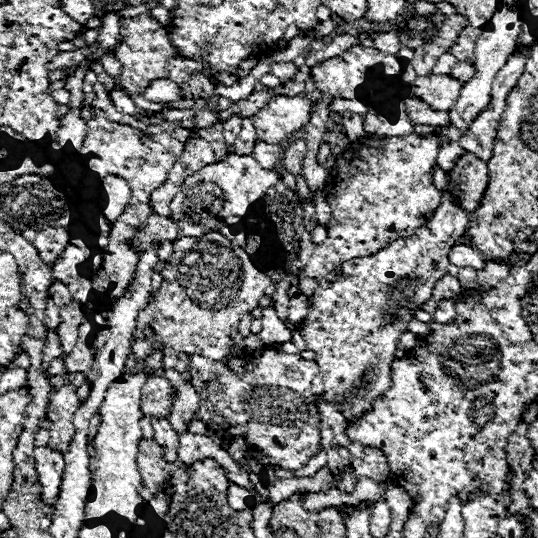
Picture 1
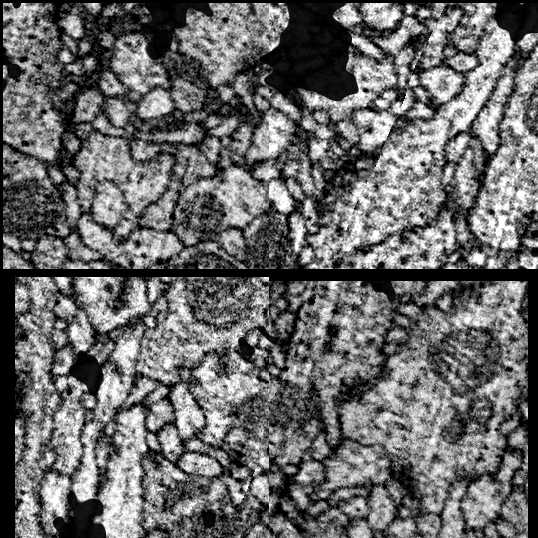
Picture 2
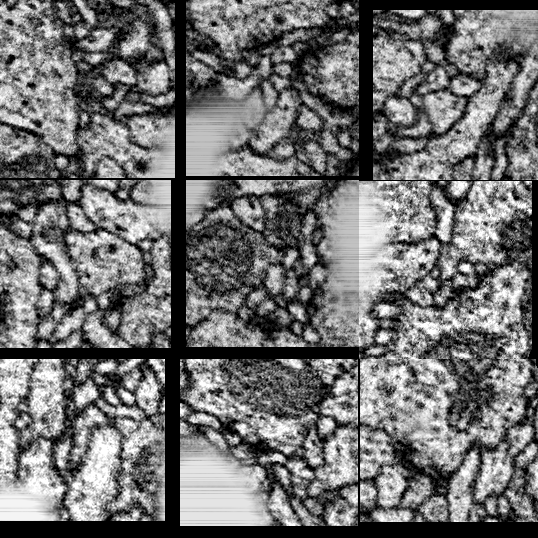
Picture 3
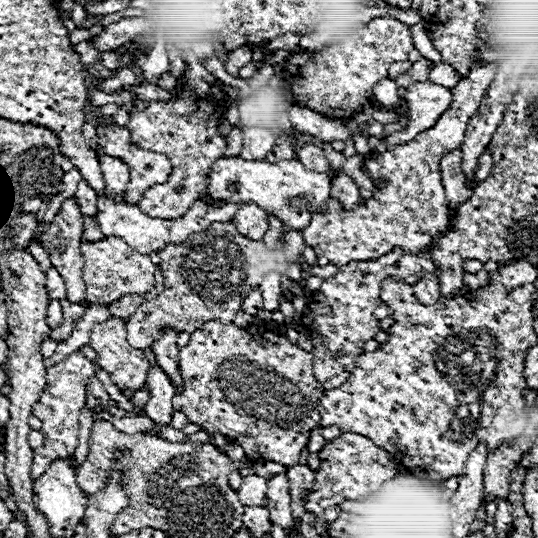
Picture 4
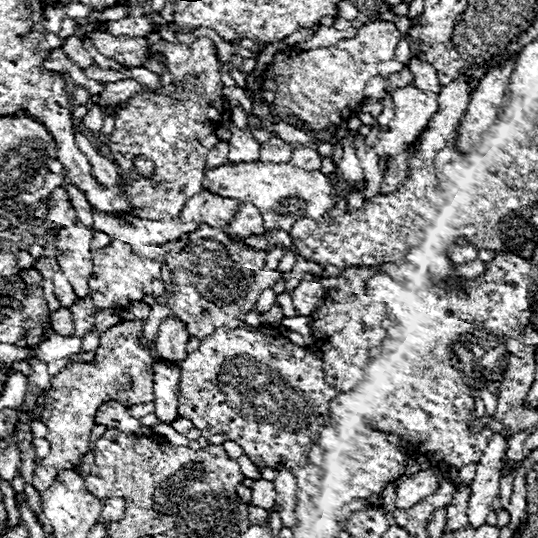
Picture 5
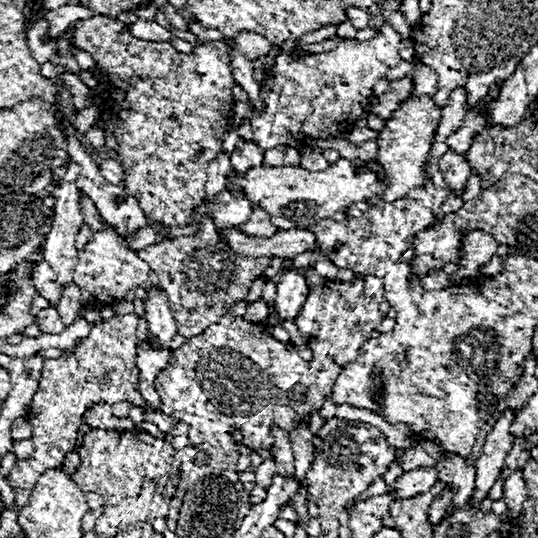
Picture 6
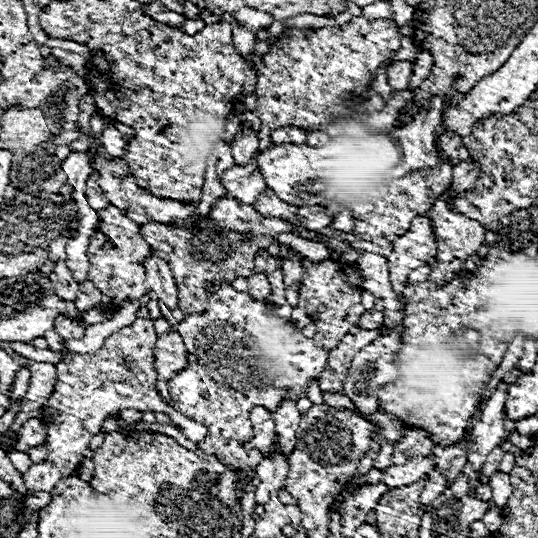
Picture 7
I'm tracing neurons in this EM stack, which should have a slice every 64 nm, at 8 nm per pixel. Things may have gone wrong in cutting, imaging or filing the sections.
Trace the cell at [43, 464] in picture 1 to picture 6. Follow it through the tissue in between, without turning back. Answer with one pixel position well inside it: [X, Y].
[53, 520]

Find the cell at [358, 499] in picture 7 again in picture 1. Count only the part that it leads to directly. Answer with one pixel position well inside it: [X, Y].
[324, 531]

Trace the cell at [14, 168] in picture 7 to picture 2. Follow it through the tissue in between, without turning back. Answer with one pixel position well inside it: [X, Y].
[24, 203]

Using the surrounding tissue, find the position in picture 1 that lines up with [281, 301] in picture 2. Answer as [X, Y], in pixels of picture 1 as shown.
[299, 276]

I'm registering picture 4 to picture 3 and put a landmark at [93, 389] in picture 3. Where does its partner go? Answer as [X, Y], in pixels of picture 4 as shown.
[108, 407]

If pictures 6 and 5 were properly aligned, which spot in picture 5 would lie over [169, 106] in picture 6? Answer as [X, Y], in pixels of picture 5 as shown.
[165, 102]

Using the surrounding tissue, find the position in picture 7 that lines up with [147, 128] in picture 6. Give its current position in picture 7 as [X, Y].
[148, 108]

